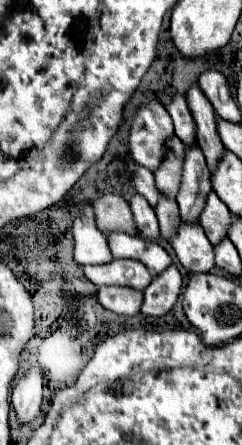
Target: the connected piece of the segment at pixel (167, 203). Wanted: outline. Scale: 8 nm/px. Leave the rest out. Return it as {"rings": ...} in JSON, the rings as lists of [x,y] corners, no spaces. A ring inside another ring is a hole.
{"rings":[[[160,195],[160,201],[158,201],[154,211],[156,211],[158,221],[160,221],[160,233],[164,239],[168,239],[168,235],[172,235],[172,231],[176,231],[176,223],[180,223],[176,199]]]}

